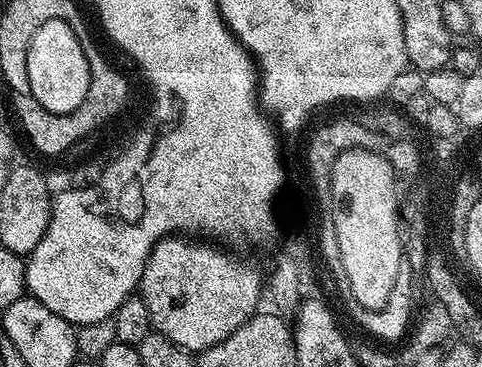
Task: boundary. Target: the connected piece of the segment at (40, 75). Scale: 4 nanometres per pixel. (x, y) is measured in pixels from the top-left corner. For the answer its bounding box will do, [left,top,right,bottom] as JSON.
[28,19,89,113]

